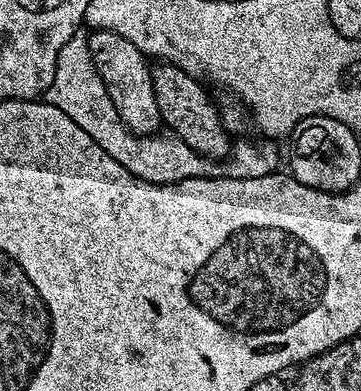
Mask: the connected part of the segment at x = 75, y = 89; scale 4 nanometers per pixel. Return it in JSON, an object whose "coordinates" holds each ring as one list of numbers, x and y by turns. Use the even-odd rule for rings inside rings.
{"coordinates":[[79,32,70,37,68,44,60,48,60,56,56,60,56,76,52,76,52,84,47,88,44,98,64,116,69,116,116,160,116,164,124,164,132,176,140,180,148,180,152,184,172,184,189,178,255,178,268,176,279,169,278,150,273,141,246,142,242,146,239,158,231,157,229,161,205,158,198,154,184,140,171,136,166,132,154,132,149,136,133,134,120,120,114,102,104,88,104,80,96,72,94,54,86,43,87,35]]}

